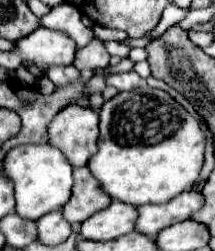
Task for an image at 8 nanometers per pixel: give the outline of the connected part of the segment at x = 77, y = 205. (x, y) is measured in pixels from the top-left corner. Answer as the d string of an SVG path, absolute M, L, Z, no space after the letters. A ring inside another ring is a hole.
M87 166L75 168L73 176L75 176L73 194L71 194L71 200L61 208L61 212L69 224L77 226L77 224L85 222L89 216L93 216L95 212L109 206L111 198L109 198L109 194L105 194L101 190L101 184L93 178L93 174L89 172Z

